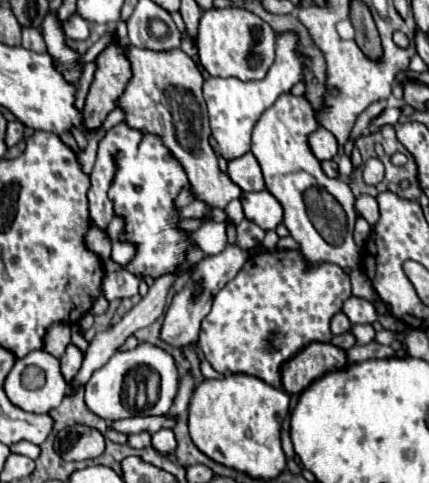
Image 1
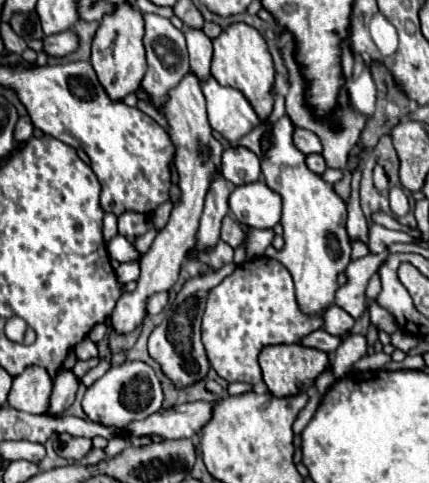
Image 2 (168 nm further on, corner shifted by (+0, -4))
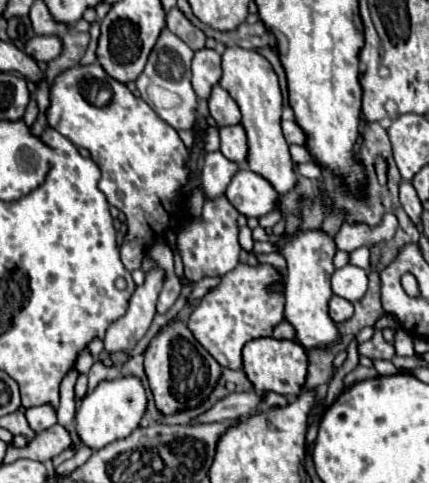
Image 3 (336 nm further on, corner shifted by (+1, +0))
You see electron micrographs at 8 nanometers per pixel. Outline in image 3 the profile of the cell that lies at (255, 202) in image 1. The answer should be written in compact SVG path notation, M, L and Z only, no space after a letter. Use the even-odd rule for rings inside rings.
M246 167L232 177L226 189L226 197L238 213L256 219L276 211L280 205L280 197L274 187L264 177Z

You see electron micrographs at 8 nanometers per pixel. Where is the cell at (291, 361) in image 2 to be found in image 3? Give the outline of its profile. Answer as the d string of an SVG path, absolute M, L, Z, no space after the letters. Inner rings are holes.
M274 337L254 339L254 341L246 343L242 357L244 357L244 371L246 371L248 379L252 381L254 389L258 389L258 391L274 391L284 397L288 397L288 395L296 397L306 383L308 353L298 341L278 341Z

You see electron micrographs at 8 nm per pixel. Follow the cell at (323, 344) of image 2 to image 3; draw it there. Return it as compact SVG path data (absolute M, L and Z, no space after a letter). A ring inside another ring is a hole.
M280 323L276 329L274 329L274 335L272 335L274 339L296 339L296 331L294 331L294 327L290 325L290 323Z

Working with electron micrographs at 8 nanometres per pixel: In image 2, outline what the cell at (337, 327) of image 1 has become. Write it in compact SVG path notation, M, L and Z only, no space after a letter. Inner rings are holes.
M331 305L323 313L323 329L331 335L343 337L353 329L353 325L355 325L355 319L345 309L341 309L339 305Z

